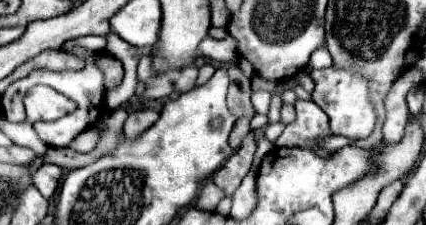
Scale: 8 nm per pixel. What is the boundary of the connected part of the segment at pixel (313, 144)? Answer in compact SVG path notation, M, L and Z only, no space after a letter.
M297 99L295 109L297 109L297 119L285 127L285 131L275 141L275 145L277 147L307 147L315 151L315 155L329 159L333 151L319 147L319 143L315 141L315 139L321 139L321 137L327 139L333 135L329 127L329 117L313 101Z

